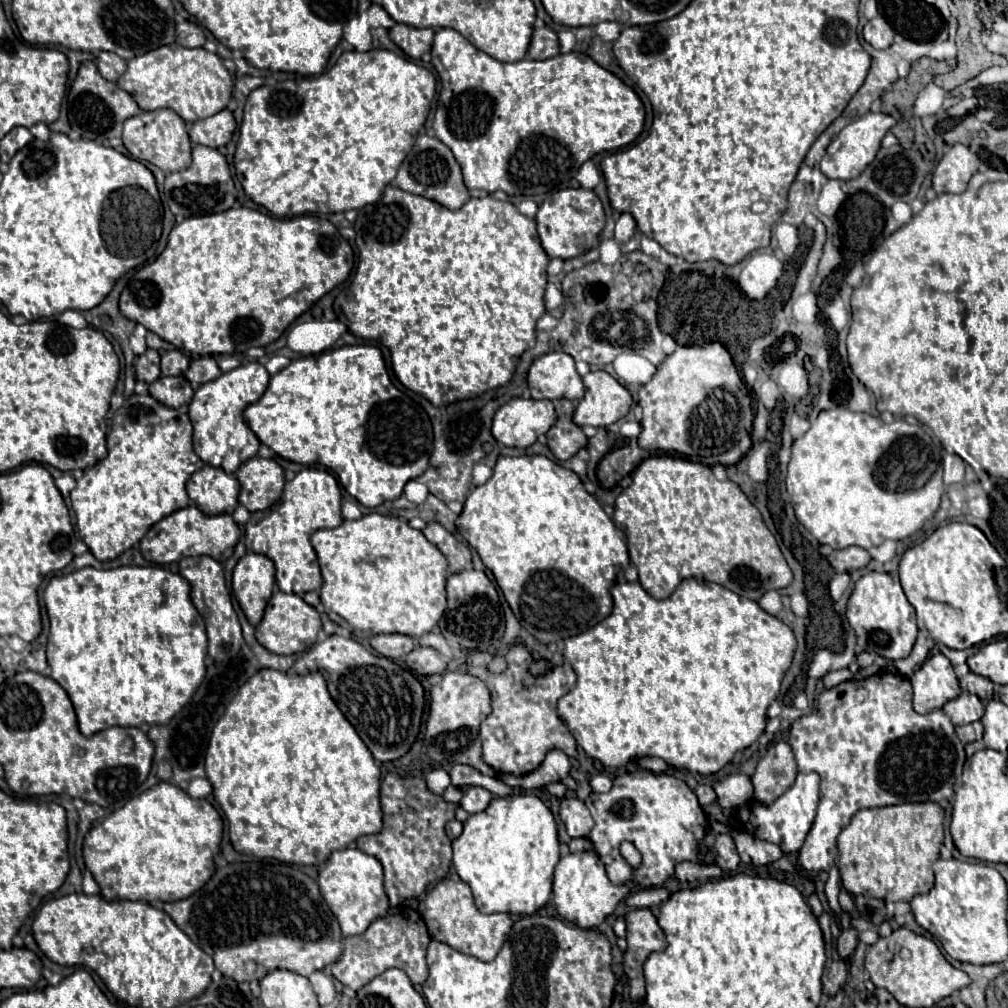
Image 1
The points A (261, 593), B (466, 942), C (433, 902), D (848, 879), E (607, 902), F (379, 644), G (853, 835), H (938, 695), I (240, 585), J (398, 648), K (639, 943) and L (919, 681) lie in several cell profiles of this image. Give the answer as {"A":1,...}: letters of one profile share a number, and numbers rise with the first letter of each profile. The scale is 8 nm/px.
{"A":1,"B":2,"C":2,"D":3,"E":4,"F":5,"G":3,"H":6,"I":1,"J":5,"K":7,"L":6}

